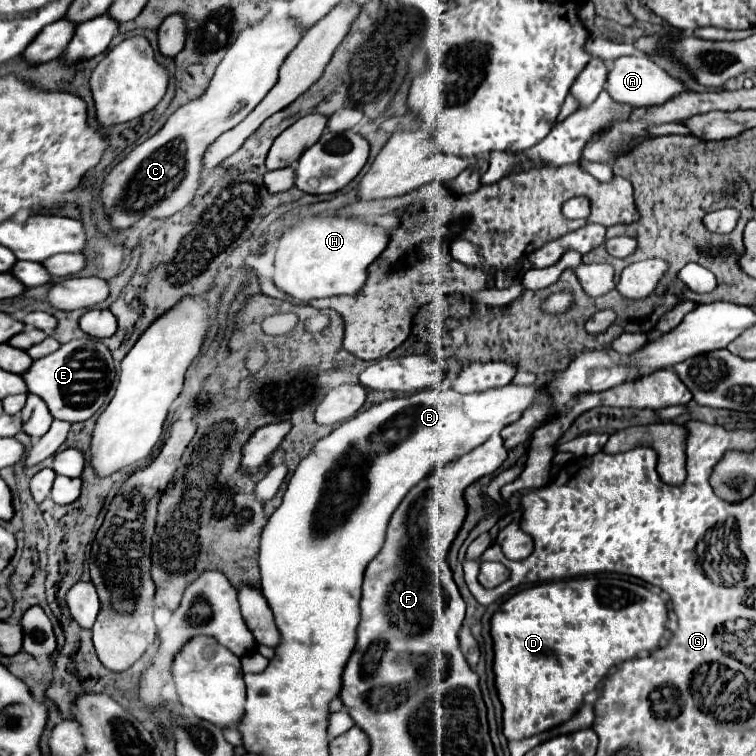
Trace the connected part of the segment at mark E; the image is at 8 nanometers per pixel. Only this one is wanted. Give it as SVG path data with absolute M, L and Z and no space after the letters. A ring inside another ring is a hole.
M80 338L62 344L56 352L34 360L28 374L24 374L28 392L40 396L56 420L84 422L92 418L102 404L114 382L114 362L110 350L96 338Z

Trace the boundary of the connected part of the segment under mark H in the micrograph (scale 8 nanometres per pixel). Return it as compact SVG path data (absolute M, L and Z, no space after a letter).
M338 212L314 216L278 238L276 272L272 280L282 292L300 302L336 294L356 294L364 286L366 268L382 254L388 240L390 232L378 230L366 218L340 216Z

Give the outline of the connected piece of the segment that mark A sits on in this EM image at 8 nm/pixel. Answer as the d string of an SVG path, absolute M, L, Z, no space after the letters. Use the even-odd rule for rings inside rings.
M638 54L638 56L622 56L612 62L610 74L608 74L608 92L612 98L624 104L632 106L662 106L674 96L688 92L684 82L676 76L670 76L664 68L654 64L648 56ZM654 94L668 94L668 96L654 96Z

